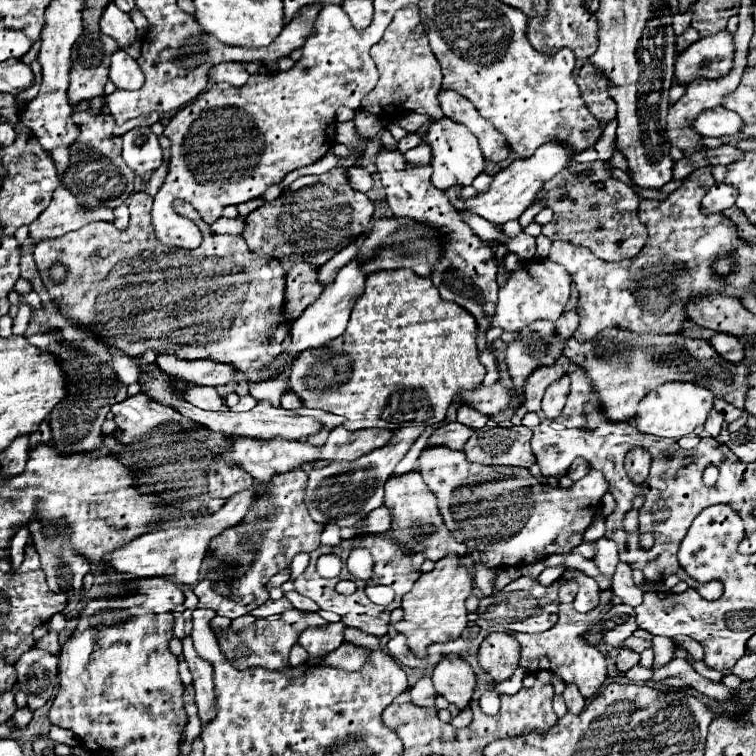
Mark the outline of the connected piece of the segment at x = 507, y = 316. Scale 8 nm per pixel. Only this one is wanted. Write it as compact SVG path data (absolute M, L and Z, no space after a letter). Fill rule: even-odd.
M529 259L523 263L521 269L513 271L507 279L507 283L499 289L499 303L491 321L491 327L501 327L503 331L517 331L537 319L555 321L569 299L571 289L571 275L567 269L559 263L553 263L551 259Z

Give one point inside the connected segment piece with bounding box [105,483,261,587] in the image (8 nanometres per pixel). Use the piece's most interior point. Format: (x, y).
(177, 550)

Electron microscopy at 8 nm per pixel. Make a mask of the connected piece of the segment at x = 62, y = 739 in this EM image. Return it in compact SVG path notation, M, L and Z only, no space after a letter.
M51 727L51 733L49 733L49 737L53 739L53 741L57 741L57 743L63 743L63 745L69 745L69 747L75 747L77 745L77 737L71 733L71 731L67 731L67 729L61 729L61 727Z

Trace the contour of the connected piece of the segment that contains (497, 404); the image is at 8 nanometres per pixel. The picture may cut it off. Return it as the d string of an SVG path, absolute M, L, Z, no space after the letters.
M497 381L491 387L477 387L473 391L457 391L453 401L459 405L473 407L473 409L481 411L483 415L491 417L491 415L497 415L499 411L503 411L511 403L511 393Z

